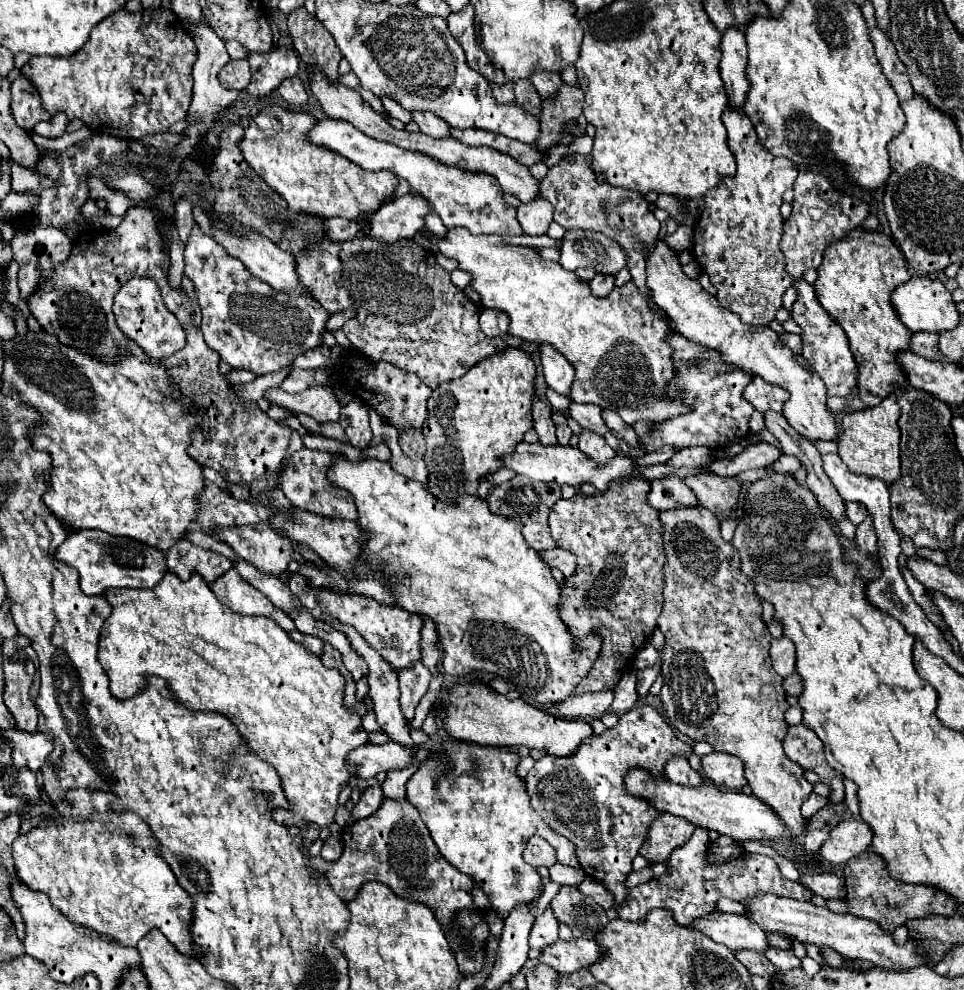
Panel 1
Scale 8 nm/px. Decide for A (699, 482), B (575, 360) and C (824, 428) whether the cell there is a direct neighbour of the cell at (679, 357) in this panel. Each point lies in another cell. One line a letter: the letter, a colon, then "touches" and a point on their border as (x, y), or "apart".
A: apart
B: touches (671, 381)
C: touches (716, 351)

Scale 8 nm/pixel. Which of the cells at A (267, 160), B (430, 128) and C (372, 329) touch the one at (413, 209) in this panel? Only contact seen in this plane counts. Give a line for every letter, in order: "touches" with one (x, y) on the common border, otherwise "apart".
A: touches (375, 213)
B: apart
C: touches (392, 242)

